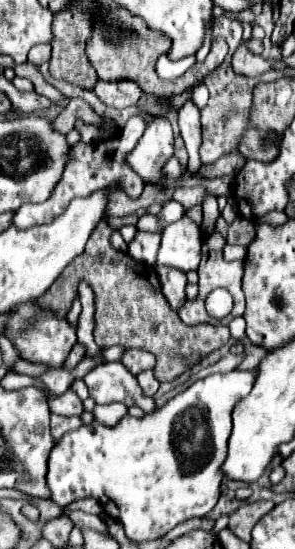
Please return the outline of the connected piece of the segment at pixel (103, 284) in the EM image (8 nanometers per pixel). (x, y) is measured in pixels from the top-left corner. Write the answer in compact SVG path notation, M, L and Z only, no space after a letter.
M241 153L227 154L214 164L202 167L198 173L192 174L188 169L185 169L184 173L173 180L172 185L166 189L146 185L138 199L130 199L122 189L120 191L114 189L114 193L110 193L110 203L108 203L110 211L98 223L98 227L92 231L92 235L86 243L86 251L74 263L70 263L70 267L66 267L66 271L62 271L62 275L54 281L54 287L50 287L50 291L46 291L46 295L42 295L42 299L38 299L38 303L42 307L54 311L56 315L64 317L70 309L72 299L76 297L76 287L78 287L80 279L86 279L90 283L90 287L94 289L94 295L96 295L94 339L96 339L98 347L122 345L122 347L146 349L156 357L156 367L154 367L156 379L158 381L174 381L186 369L194 367L200 359L204 359L208 353L226 345L230 341L230 331L228 331L228 327L222 327L222 325L214 327L208 323L202 323L196 327L184 325L180 321L180 317L172 311L170 303L166 303L166 297L160 291L160 281L158 281L156 271L150 269L148 265L134 261L128 253L116 251L110 245L112 229L108 227L108 218L124 217L155 203L164 204L171 200L176 183L189 178L212 179L222 176L235 176L245 163L246 159Z

